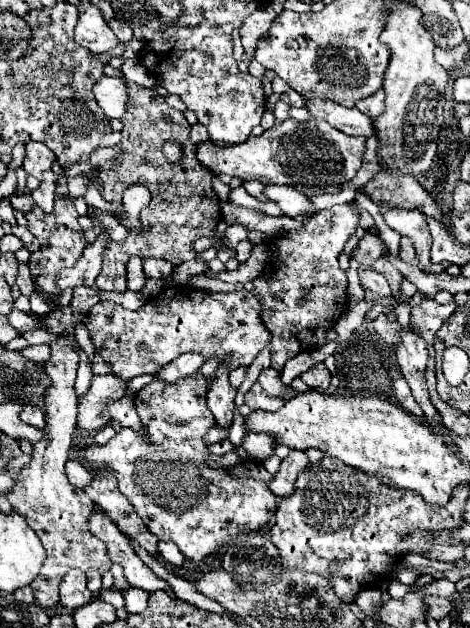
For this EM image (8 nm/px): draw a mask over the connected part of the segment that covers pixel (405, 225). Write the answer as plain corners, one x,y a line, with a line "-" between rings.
382,203
378,207
380,207
380,213
382,213
384,221
388,223
388,227
392,227
400,235
412,239
418,259
420,259
420,267
428,269
432,237
430,237
428,225
426,225
426,215
422,215
418,209
398,209
398,207
382,205

